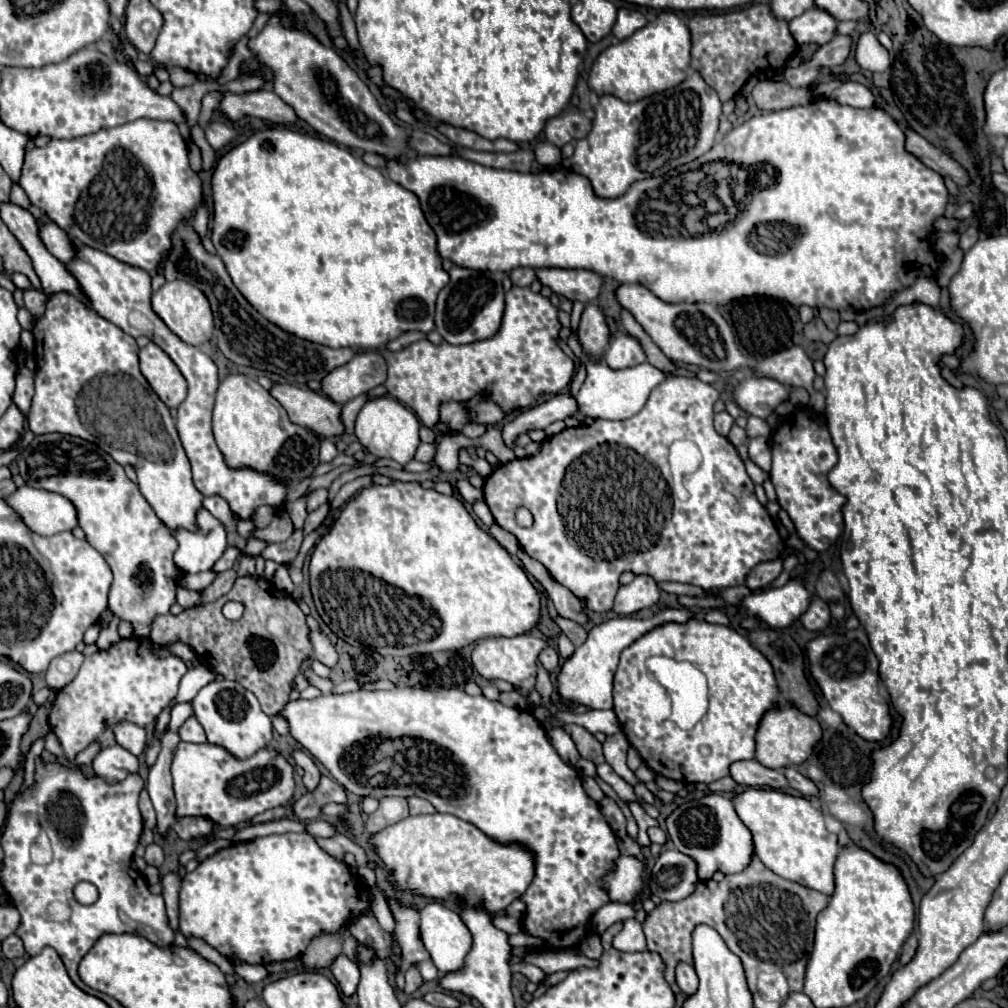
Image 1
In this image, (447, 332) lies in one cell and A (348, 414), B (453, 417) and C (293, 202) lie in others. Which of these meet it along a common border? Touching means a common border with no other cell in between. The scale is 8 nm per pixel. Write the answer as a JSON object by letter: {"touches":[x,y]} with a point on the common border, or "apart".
{"A":"apart","B":"apart","C":{"touches":[436,299]}}

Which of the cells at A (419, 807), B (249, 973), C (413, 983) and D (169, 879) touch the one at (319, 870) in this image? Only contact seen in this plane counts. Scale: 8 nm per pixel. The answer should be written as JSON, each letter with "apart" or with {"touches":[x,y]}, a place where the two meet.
{"A":"apart","B":{"touches":[249,964]},"C":"apart","D":{"touches":[178,905]}}

